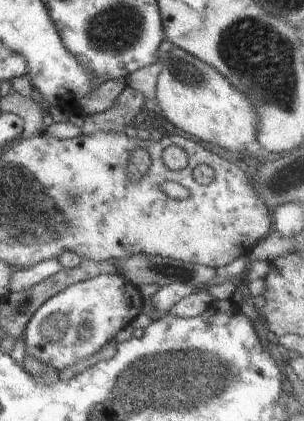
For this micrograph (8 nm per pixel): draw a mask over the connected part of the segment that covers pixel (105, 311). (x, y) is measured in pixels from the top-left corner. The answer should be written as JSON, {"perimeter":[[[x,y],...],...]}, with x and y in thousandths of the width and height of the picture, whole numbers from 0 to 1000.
{"perimeter":[[[378,651],[313,656],[201,689],[102,751],[86,772],[86,843],[178,872],[220,876],[319,838],[362,805],[470,739],[474,705],[454,679]]]}

